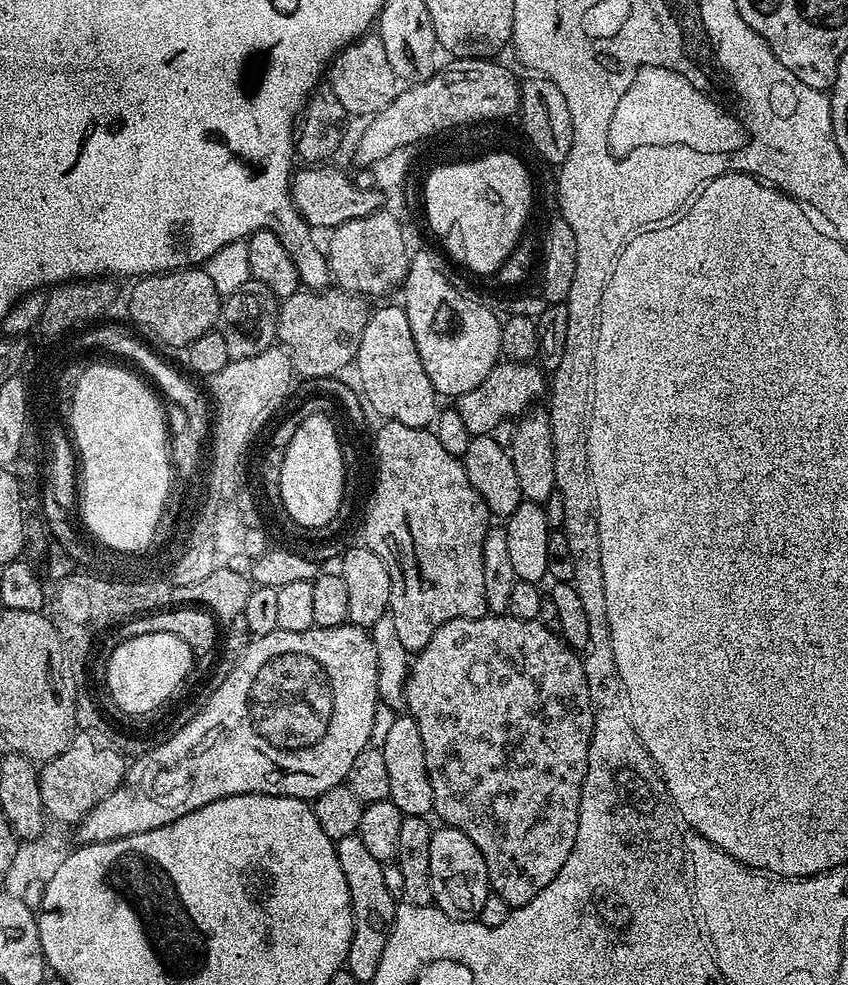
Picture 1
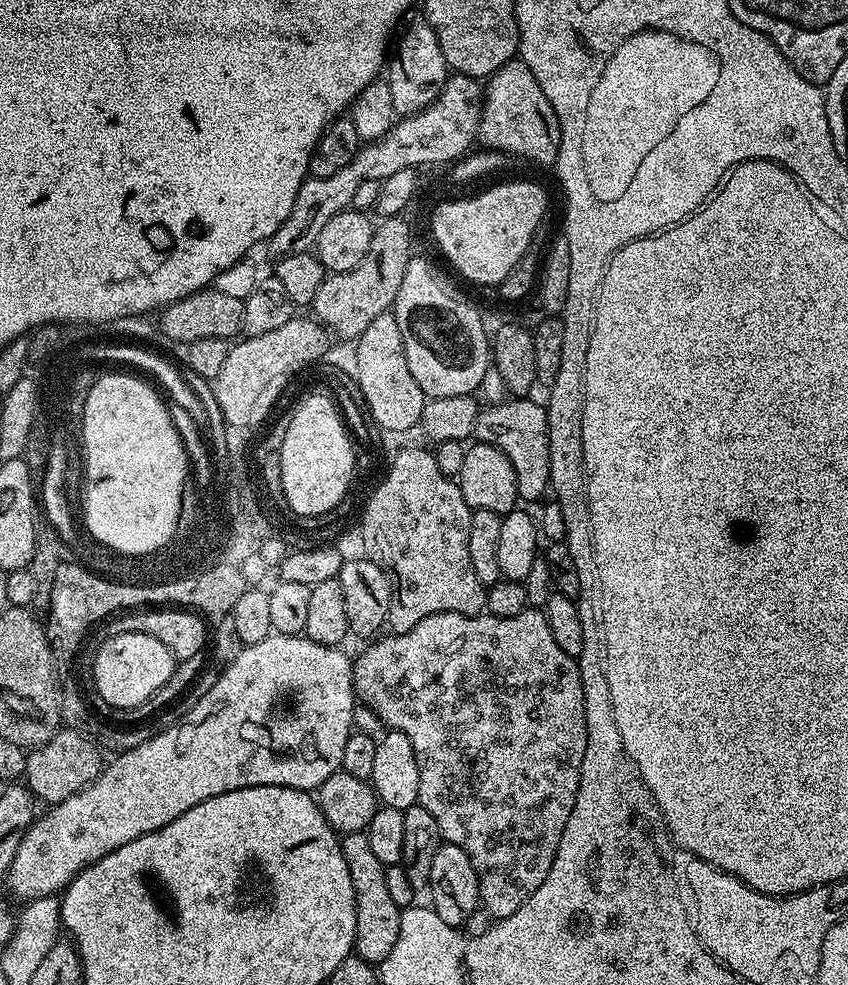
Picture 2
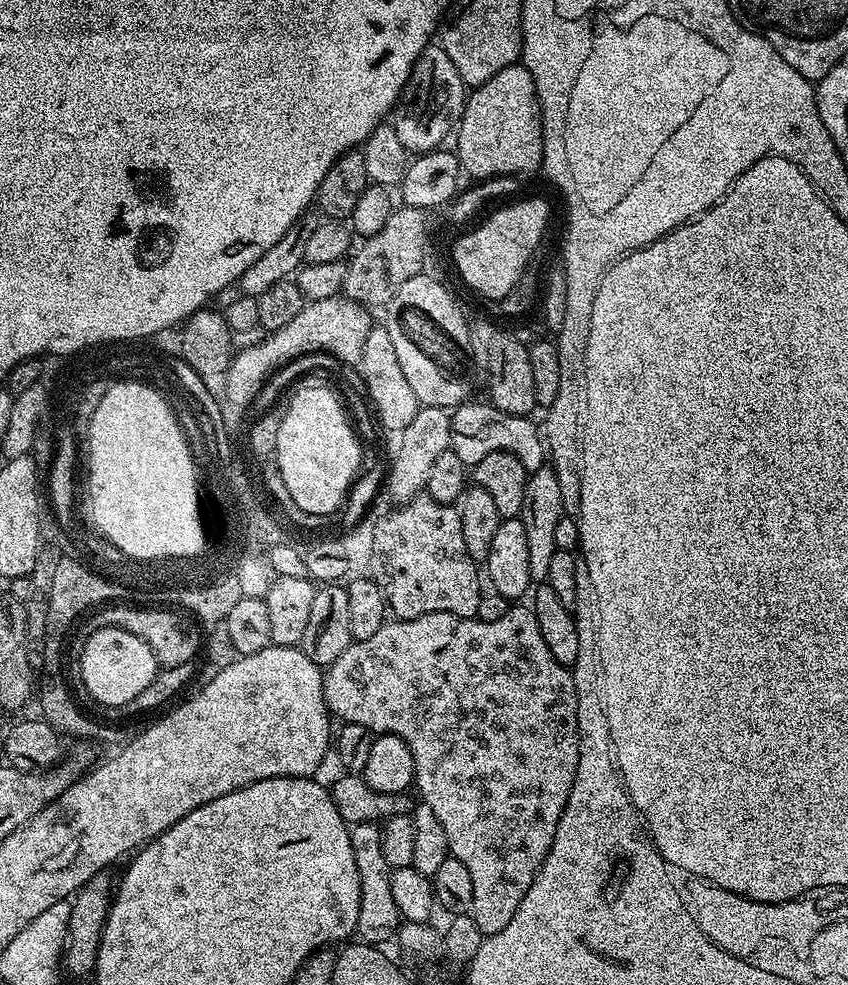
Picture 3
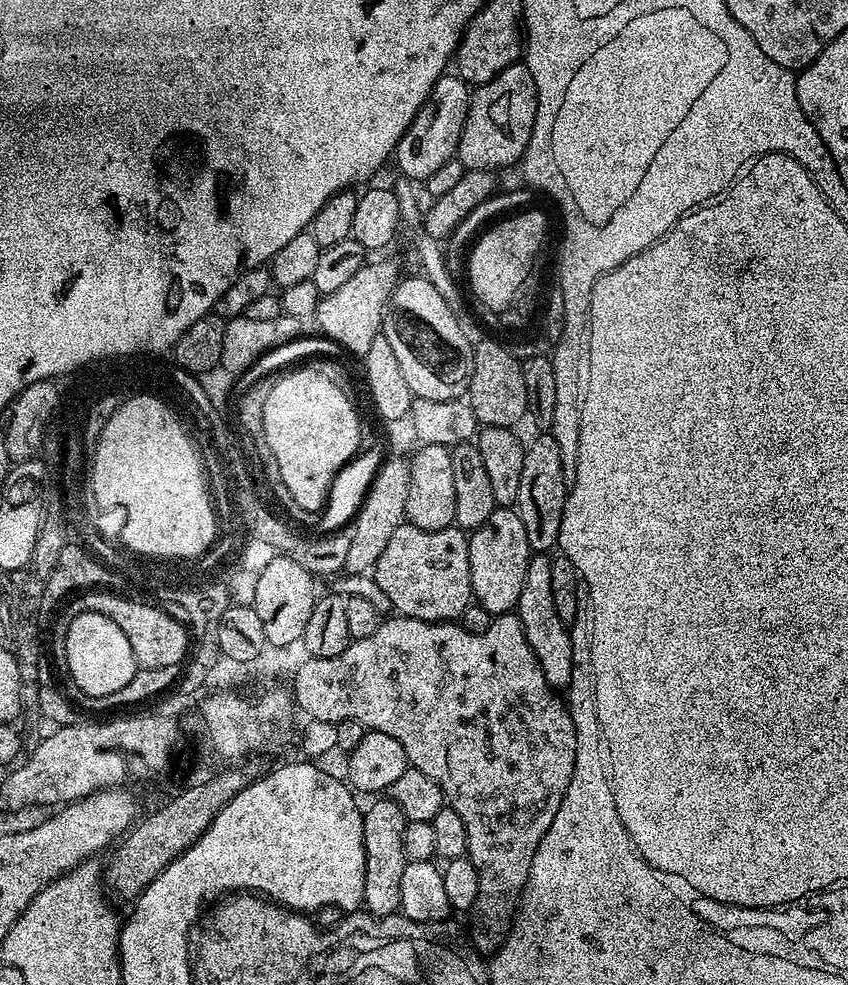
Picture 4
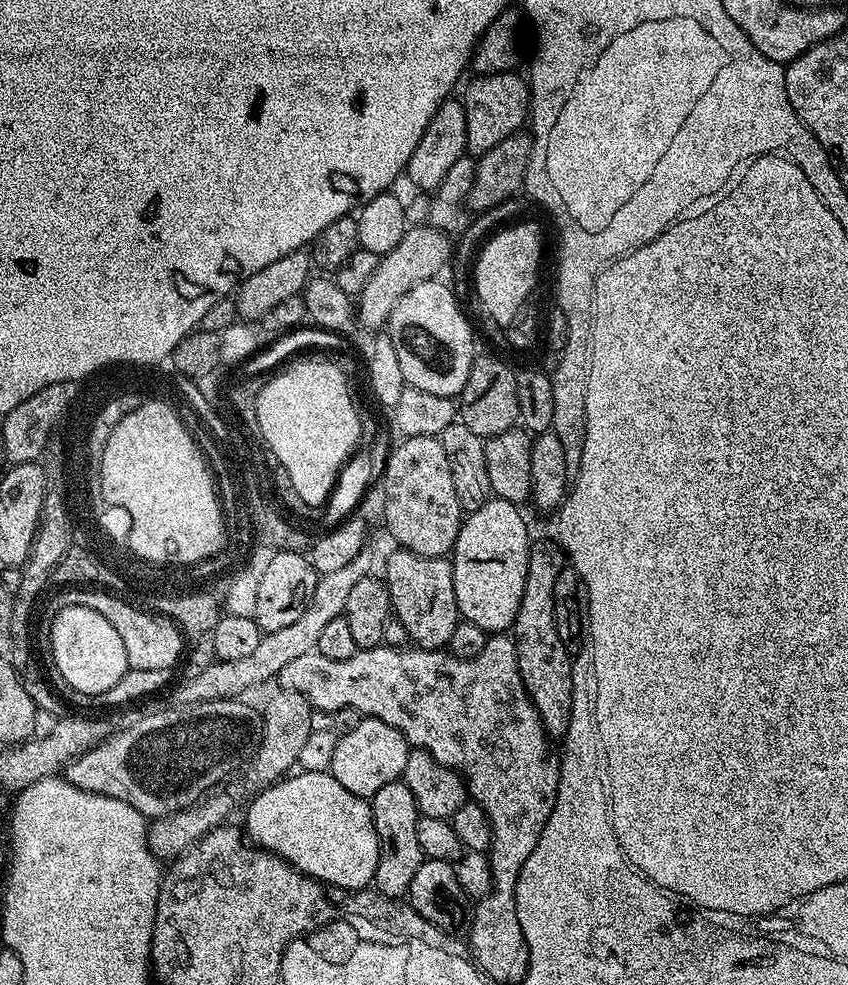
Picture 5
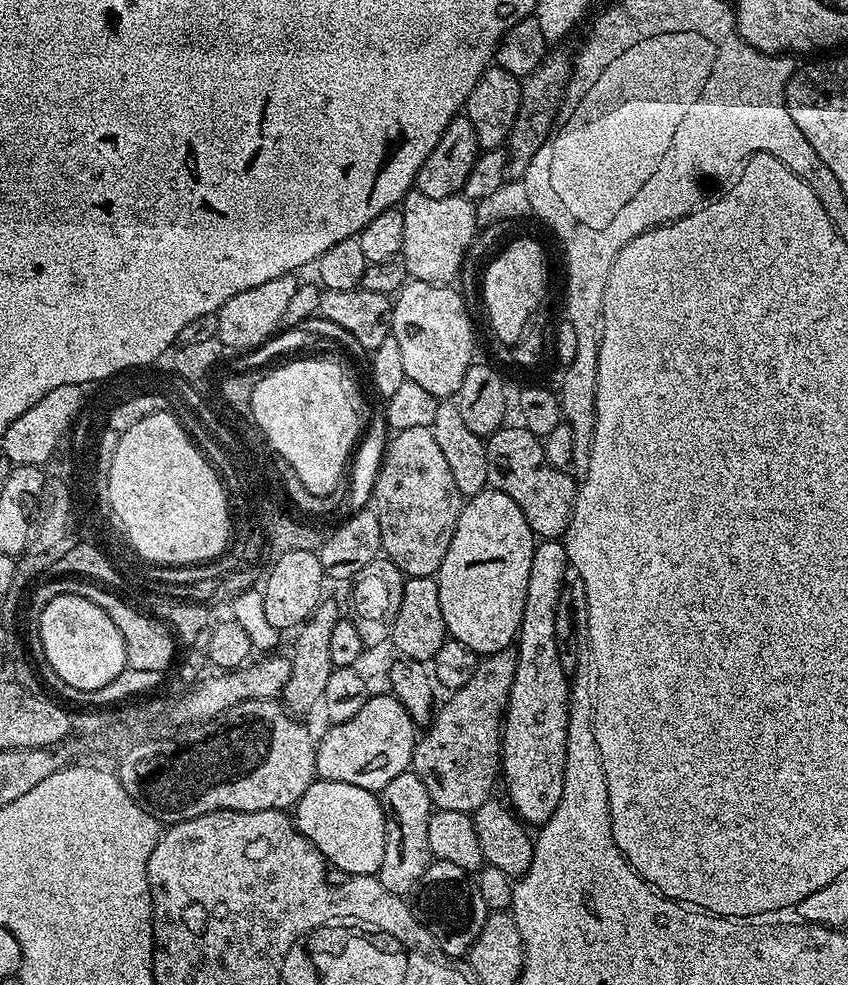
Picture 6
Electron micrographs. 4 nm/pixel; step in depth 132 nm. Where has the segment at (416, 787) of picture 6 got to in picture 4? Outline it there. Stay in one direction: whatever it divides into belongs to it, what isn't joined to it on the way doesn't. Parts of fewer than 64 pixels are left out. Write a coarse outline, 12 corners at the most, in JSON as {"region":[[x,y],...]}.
{"region":[[391,798],[364,814],[363,907],[394,916],[402,902],[408,821]]}

